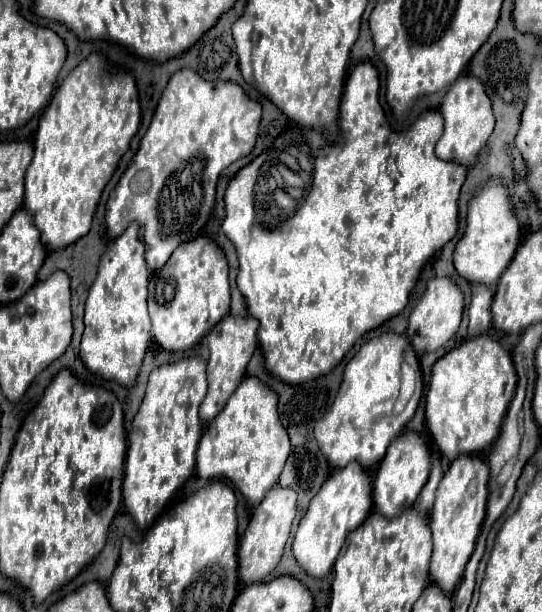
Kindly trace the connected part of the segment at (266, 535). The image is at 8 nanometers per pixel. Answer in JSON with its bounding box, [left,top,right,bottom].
[237,485,297,585]

